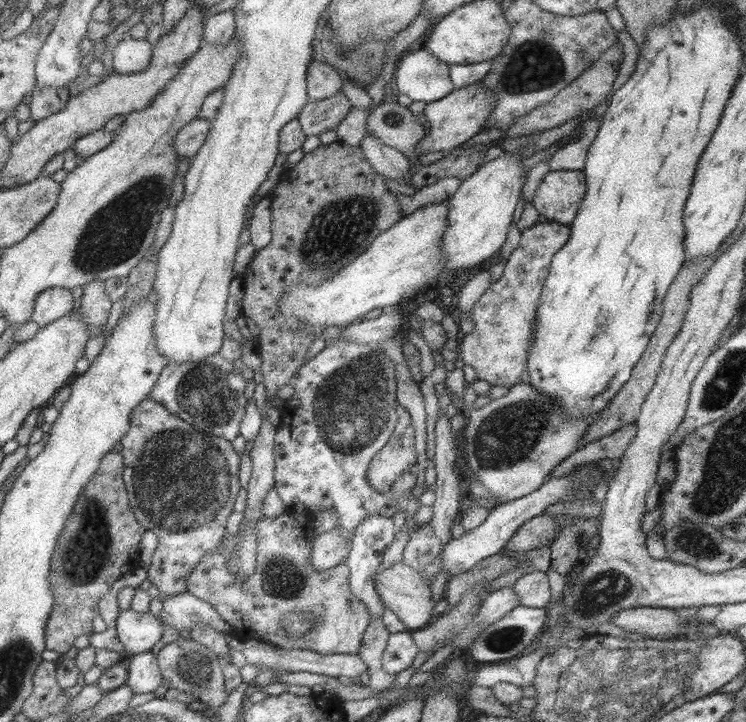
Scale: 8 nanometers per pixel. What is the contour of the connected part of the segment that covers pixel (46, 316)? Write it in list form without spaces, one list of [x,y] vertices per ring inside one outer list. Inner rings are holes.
[[[45,288],[33,300],[33,310],[29,320],[36,322],[40,327],[49,324],[52,320],[65,316],[73,309],[73,296],[69,289]]]

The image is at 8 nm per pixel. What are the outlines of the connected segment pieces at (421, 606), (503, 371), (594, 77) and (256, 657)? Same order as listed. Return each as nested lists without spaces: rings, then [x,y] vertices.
[[[395,562],[387,568],[380,568],[374,577],[373,585],[385,609],[389,609],[409,630],[421,629],[431,622],[431,591],[419,572],[406,566],[403,562]]]
[[[549,220],[535,222],[520,234],[517,246],[505,260],[500,278],[471,306],[472,330],[459,337],[457,348],[464,364],[472,366],[476,380],[507,388],[526,382],[526,360],[537,321],[537,299],[553,255],[569,238],[569,225]]]
[[[616,41],[613,46],[604,50],[599,58],[597,58],[589,69],[586,69],[576,80],[573,80],[567,87],[559,90],[555,97],[546,104],[535,108],[532,112],[520,116],[517,118],[510,128],[502,134],[502,137],[489,144],[489,147],[501,147],[504,139],[512,139],[521,136],[533,134],[537,131],[545,131],[554,127],[558,127],[568,120],[579,117],[579,114],[585,114],[587,111],[590,112],[592,109],[602,104],[610,92],[613,81],[617,77],[619,65],[623,60],[623,52],[621,51],[621,45]]]
[[[226,635],[226,643],[233,650],[239,650],[245,657],[248,664],[263,664],[267,668],[275,668],[275,670],[282,670],[282,674],[287,676],[290,673],[308,672],[328,677],[347,677],[349,680],[356,681],[358,677],[368,669],[366,664],[357,656],[351,653],[333,653],[331,655],[320,655],[309,649],[279,649],[275,645],[261,642],[257,639],[240,640],[230,635]]]

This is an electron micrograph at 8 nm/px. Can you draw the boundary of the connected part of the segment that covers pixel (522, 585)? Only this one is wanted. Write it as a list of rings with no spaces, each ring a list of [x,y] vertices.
[[[527,571],[517,578],[512,588],[517,596],[518,606],[544,608],[550,603],[548,579],[543,572]]]

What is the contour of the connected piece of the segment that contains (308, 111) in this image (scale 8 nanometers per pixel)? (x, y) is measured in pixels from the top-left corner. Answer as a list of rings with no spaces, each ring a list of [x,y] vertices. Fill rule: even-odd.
[[[338,91],[334,96],[323,100],[309,100],[296,120],[307,137],[318,136],[321,132],[335,131],[338,123],[352,108],[349,100]]]

